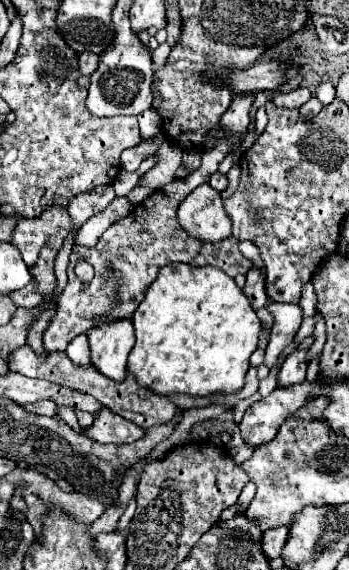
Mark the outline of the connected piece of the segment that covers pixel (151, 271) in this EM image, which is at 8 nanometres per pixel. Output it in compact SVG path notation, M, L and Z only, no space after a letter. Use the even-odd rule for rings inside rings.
M250 126L242 136L228 136L216 142L212 148L206 148L202 152L202 164L196 172L192 172L184 180L172 180L170 184L158 188L154 194L150 194L144 202L134 206L130 210L130 216L114 222L98 240L96 246L74 246L70 254L70 266L68 266L68 284L58 300L58 312L54 322L50 322L50 328L44 332L44 348L48 352L64 352L72 338L86 334L90 328L100 326L104 322L116 322L132 318L138 304L144 300L144 294L148 286L156 280L160 268L172 262L184 262L190 266L216 266L224 270L230 278L236 274L246 274L252 268L252 262L248 262L240 250L238 240L234 236L228 236L220 242L202 242L194 236L190 236L176 218L176 210L180 202L200 184L208 182L214 172L218 172L220 162L230 154L234 144L240 144L250 134ZM78 260L86 260L94 268L94 278L90 282L82 282L74 274L74 266Z

